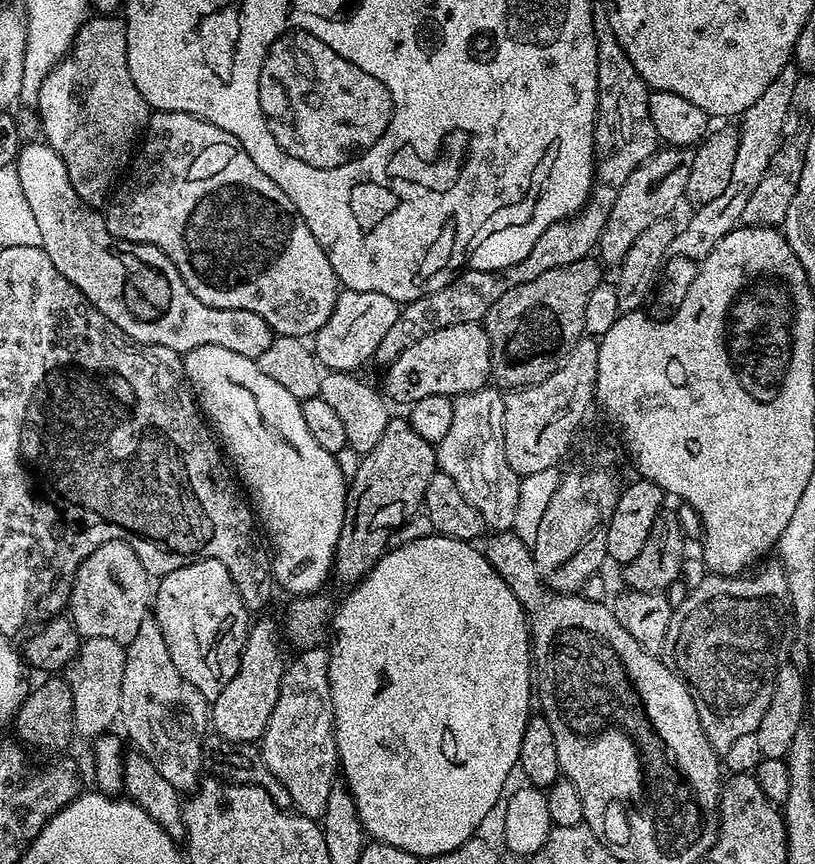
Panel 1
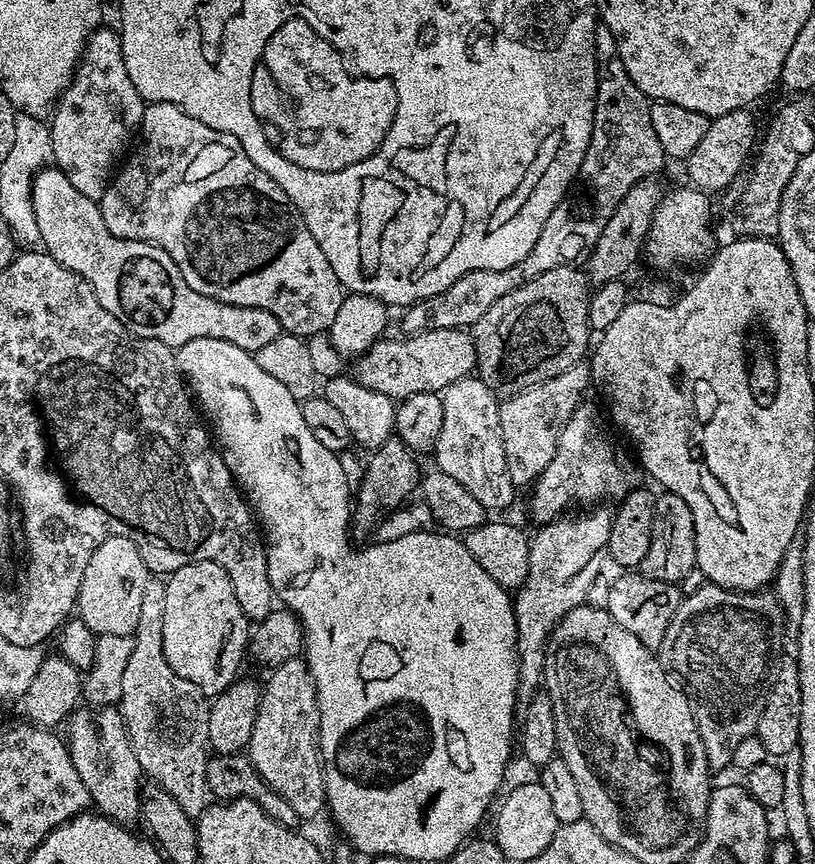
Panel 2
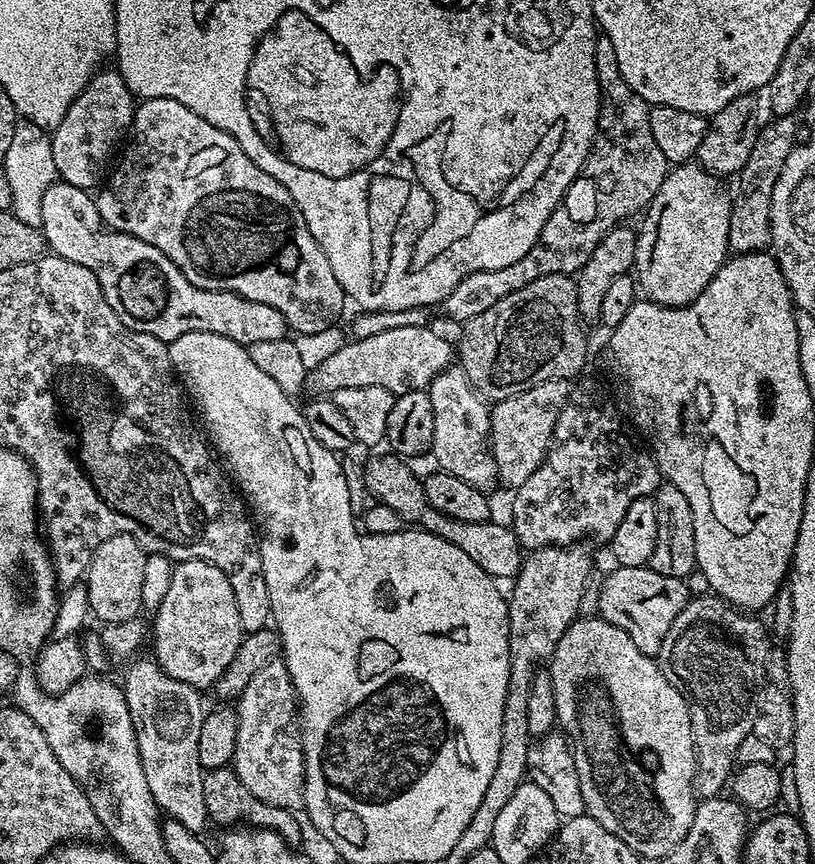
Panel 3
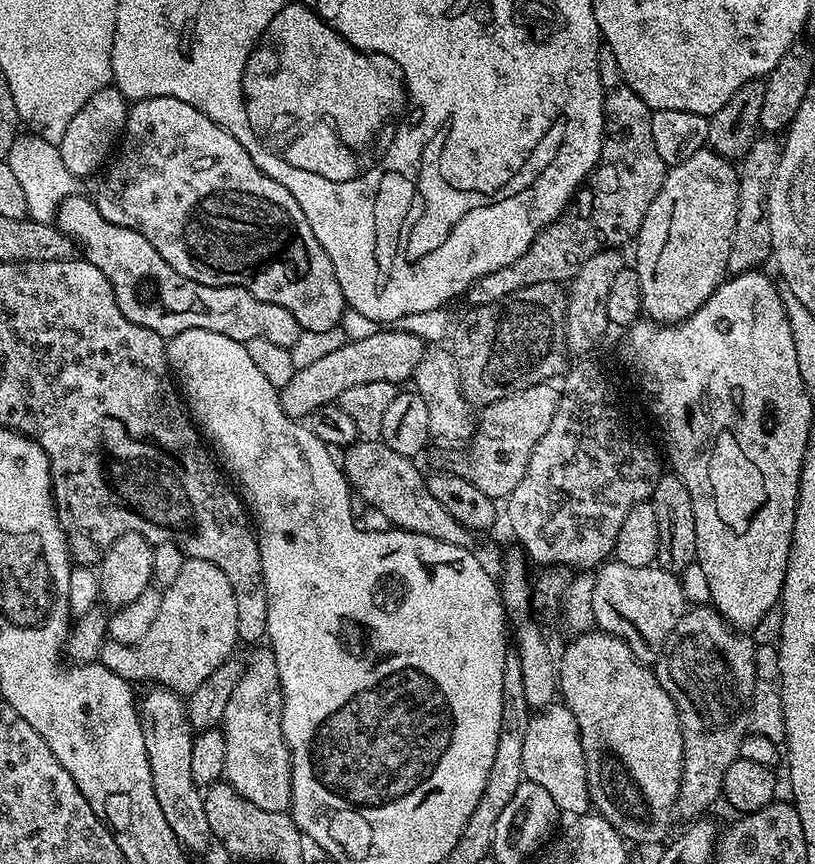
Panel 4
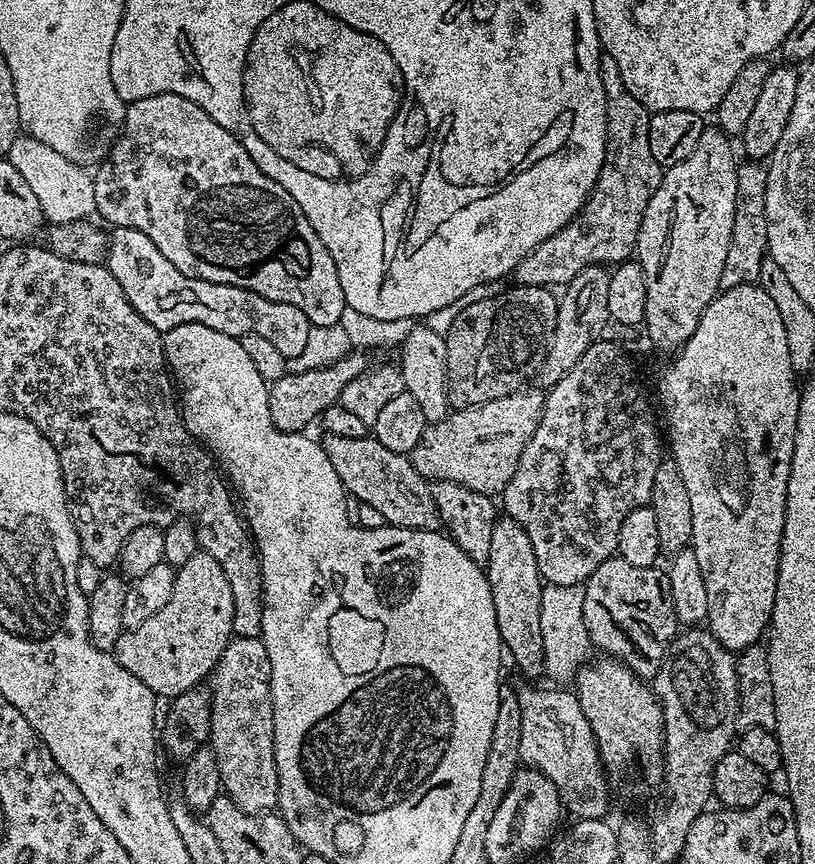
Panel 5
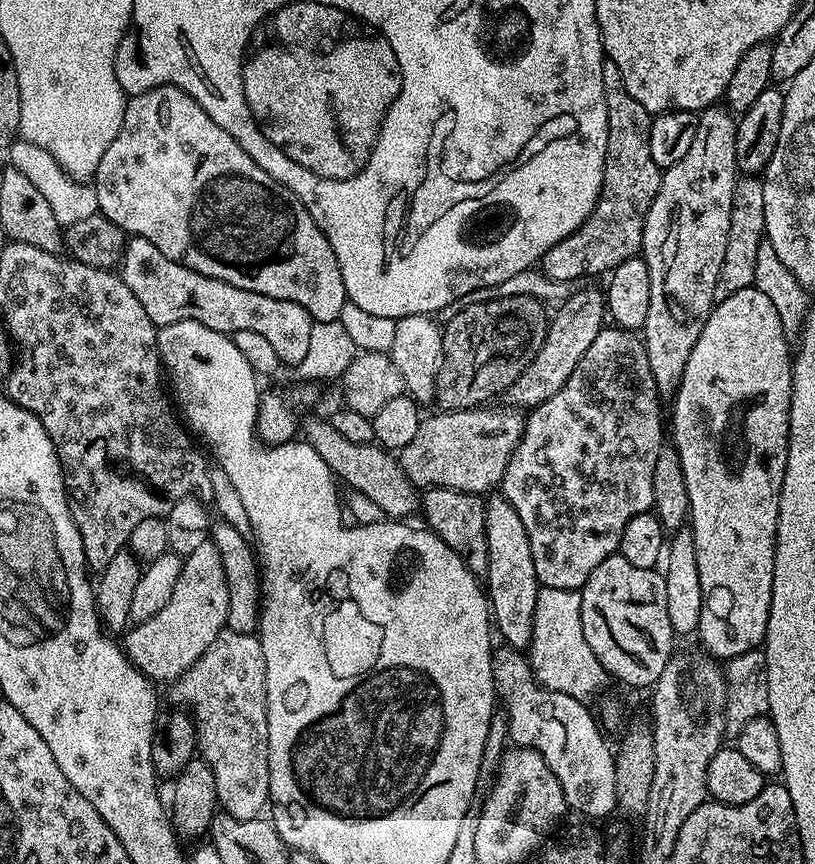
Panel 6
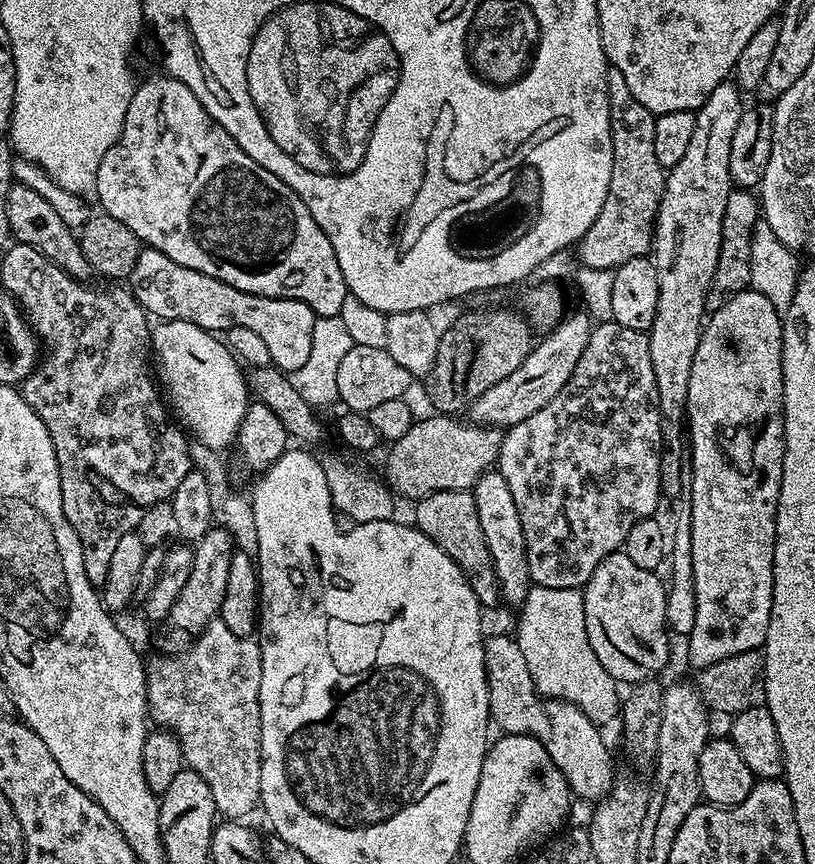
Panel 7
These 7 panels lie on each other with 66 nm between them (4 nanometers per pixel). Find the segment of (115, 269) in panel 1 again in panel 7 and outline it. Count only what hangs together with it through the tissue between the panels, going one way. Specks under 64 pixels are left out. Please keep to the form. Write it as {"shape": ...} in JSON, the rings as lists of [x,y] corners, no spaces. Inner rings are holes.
{"shape":[[[145,247],[138,254],[138,262],[134,262],[130,291],[149,317],[160,322],[194,322],[213,334],[227,333],[234,326],[246,326],[246,330],[254,330],[254,334],[259,334],[262,342],[266,342],[272,364],[282,372],[298,370],[310,357],[317,314],[310,310],[310,306],[306,306],[306,302],[298,302],[294,298],[259,296],[226,286],[226,282],[218,282],[218,278],[210,278],[210,274],[190,270],[149,247]]]}

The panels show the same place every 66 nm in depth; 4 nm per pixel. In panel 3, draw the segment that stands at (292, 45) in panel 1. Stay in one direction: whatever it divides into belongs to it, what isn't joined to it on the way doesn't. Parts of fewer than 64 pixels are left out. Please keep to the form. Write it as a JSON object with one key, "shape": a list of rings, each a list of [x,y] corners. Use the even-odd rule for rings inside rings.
{"shape":[[[284,8],[260,36],[256,36],[256,44],[252,44],[252,52],[248,52],[248,68],[244,68],[244,88],[240,88],[240,96],[244,96],[244,112],[248,112],[248,124],[252,124],[252,132],[260,136],[260,144],[272,152],[272,156],[280,156],[284,164],[292,164],[292,168],[300,168],[300,172],[316,172],[316,176],[324,176],[324,180],[352,180],[352,176],[360,176],[360,172],[368,172],[376,160],[384,160],[388,156],[388,148],[392,148],[392,140],[396,140],[396,128],[400,128],[400,120],[404,120],[404,108],[408,108],[408,88],[404,88],[404,72],[392,64],[392,60],[376,60],[376,64],[356,64],[352,60],[352,52],[308,12],[308,8]]]}

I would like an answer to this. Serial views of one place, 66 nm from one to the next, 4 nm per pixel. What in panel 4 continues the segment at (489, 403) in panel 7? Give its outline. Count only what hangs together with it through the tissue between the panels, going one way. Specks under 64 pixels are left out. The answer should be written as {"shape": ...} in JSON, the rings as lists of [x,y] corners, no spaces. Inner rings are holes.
{"shape":[[[606,248],[596,252],[589,260],[580,263],[580,269],[574,279],[567,285],[568,305],[566,306],[566,322],[564,323],[564,341],[568,344],[569,353],[584,358],[600,336],[610,331],[608,315],[606,314],[606,297],[610,295],[610,285],[614,278],[626,267],[623,251],[616,248]]]}

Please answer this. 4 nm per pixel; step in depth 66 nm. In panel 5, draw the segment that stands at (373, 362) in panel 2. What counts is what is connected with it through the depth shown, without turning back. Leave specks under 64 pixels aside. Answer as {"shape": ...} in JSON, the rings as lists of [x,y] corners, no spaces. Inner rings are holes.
{"shape":[[[352,350],[347,356],[332,365],[318,369],[302,370],[301,373],[287,372],[282,378],[268,384],[270,418],[280,432],[304,432],[307,424],[315,425],[320,415],[332,404],[337,403],[349,382],[370,367],[370,360],[363,351]]]}

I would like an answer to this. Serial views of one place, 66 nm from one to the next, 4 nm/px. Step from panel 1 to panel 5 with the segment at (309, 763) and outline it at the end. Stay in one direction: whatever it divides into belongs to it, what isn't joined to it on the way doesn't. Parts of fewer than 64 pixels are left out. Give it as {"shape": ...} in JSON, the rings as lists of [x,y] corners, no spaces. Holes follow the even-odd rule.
{"shape":[[[259,636],[229,640],[224,656],[216,664],[210,677],[212,694],[212,734],[210,747],[216,755],[223,791],[238,807],[247,812],[268,814],[277,807],[278,766],[274,752],[274,710],[270,690],[270,654]]]}

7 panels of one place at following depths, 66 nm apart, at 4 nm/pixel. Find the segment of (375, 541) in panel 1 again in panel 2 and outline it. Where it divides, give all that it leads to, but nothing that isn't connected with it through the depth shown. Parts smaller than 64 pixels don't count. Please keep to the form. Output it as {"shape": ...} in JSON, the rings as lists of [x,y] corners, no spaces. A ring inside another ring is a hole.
{"shape":[[[390,439],[381,448],[371,453],[368,465],[364,468],[364,477],[360,480],[360,489],[354,492],[354,511],[350,520],[360,532],[371,533],[381,517],[398,509],[409,499],[411,492],[417,491],[422,479],[422,468],[416,465],[417,457],[401,440]]]}

